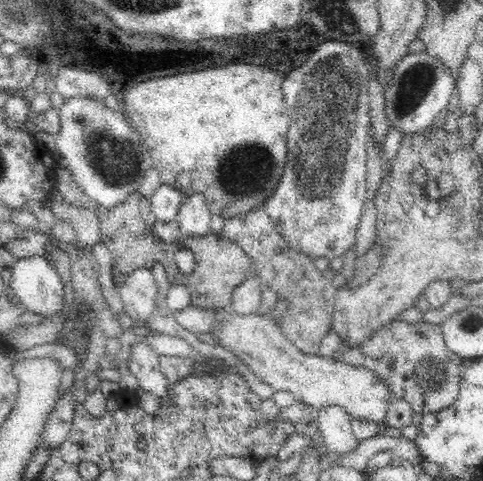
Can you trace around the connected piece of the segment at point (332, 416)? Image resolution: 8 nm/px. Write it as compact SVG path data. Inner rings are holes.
M327 406L319 409L316 424L319 434L322 434L319 445L329 456L351 454L361 444L353 433L351 416L340 406Z

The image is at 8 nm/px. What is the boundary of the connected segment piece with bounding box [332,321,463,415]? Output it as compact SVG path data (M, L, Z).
M393 321L357 348L350 348L342 341L332 358L368 368L390 387L393 398L406 400L418 414L437 413L452 405L459 395L463 359L448 349L440 325Z

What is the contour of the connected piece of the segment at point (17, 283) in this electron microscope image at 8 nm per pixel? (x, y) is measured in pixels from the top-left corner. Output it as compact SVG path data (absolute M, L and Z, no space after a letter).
M47 255L18 258L10 287L26 311L44 318L53 317L66 306L64 284Z

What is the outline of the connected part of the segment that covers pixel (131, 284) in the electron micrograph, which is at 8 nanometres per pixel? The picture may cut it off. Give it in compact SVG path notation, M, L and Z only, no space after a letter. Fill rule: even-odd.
M136 268L116 289L124 303L124 313L128 319L143 324L154 313L158 287L150 268Z

